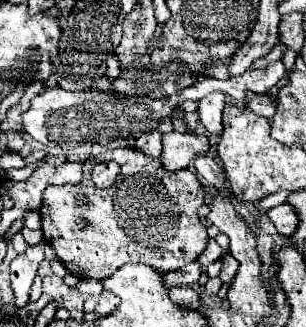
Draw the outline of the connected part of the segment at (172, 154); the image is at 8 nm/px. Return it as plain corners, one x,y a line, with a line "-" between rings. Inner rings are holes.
166,132
162,134
164,152
162,152
162,164
170,170
186,168
192,160
198,156
204,156
210,152
210,140
204,134
190,134
190,132

